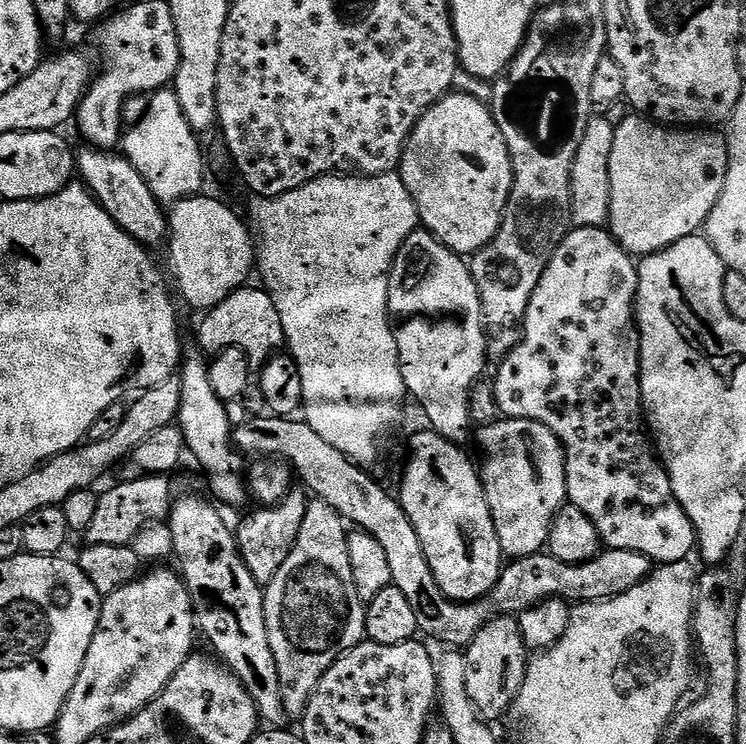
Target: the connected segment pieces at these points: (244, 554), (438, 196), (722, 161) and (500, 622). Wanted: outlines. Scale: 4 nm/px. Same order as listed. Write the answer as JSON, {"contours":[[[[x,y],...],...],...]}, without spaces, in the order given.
{"contours":[[[[290,491],[281,502],[254,513],[252,520],[242,521],[240,529],[235,529],[238,554],[246,562],[246,570],[250,570],[250,574],[261,586],[267,586],[274,574],[282,570],[282,562],[290,558],[298,542],[298,530],[302,530],[302,522],[306,522],[306,510],[310,503],[309,493],[301,491]]],[[[459,90],[443,96],[434,106],[422,114],[422,118],[414,126],[414,130],[408,135],[408,140],[404,143],[404,153],[400,156],[398,165],[398,175],[404,180],[404,185],[408,187],[408,193],[416,204],[416,210],[420,214],[423,227],[431,232],[440,243],[445,244],[451,252],[459,254],[461,257],[468,258],[485,248],[491,240],[495,240],[500,223],[504,221],[504,211],[508,205],[508,196],[512,192],[512,156],[508,152],[506,142],[502,138],[502,130],[494,122],[489,105],[480,100],[475,100],[472,96],[463,96]]],[[[628,114],[622,123],[615,125],[616,133],[612,139],[612,149],[608,162],[608,218],[607,231],[613,240],[633,258],[653,256],[654,253],[669,248],[674,242],[678,242],[687,236],[695,236],[708,223],[708,215],[714,210],[718,198],[722,194],[724,178],[728,173],[728,148],[723,139],[715,136],[712,130],[677,130],[672,126],[655,123],[639,114]]],[[[500,617],[485,625],[464,652],[466,690],[477,714],[487,723],[507,712],[514,705],[525,678],[530,654],[521,638],[515,617]]]]}

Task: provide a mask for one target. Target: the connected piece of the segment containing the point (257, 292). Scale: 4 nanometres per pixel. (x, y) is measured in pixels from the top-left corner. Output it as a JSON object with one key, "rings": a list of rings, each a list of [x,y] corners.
{"rings":[[[245,286],[237,288],[230,295],[225,296],[221,304],[213,304],[207,309],[204,321],[200,324],[199,351],[204,354],[219,354],[227,348],[237,348],[248,359],[249,369],[260,370],[265,364],[285,347],[284,331],[282,330],[282,318],[278,318],[278,310],[274,306],[272,297],[263,287]]]}

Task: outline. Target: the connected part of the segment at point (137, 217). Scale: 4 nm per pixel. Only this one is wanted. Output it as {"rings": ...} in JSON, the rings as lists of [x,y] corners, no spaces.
{"rings":[[[88,150],[78,156],[78,176],[93,196],[99,199],[100,205],[108,211],[110,218],[128,236],[132,236],[139,244],[153,246],[163,245],[169,233],[165,209],[159,200],[146,186],[142,174],[128,157],[123,154],[113,154],[108,150]]]}

